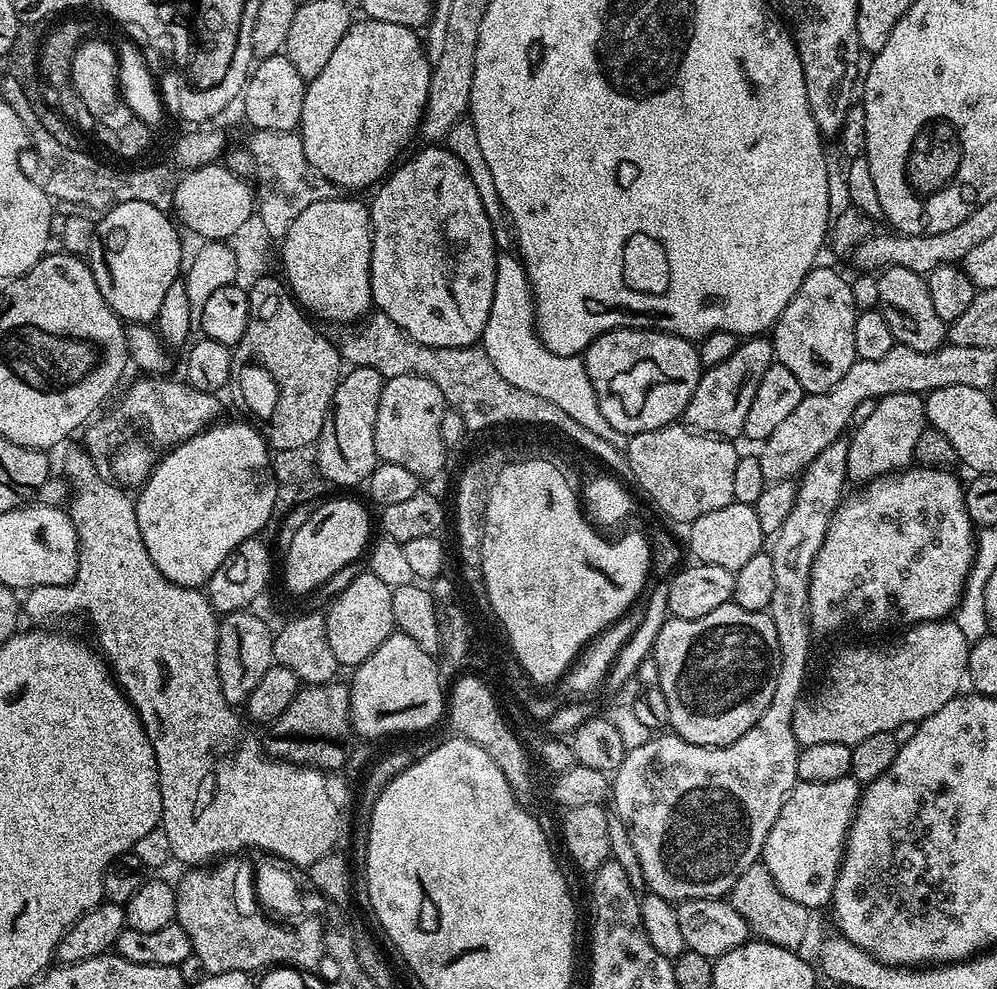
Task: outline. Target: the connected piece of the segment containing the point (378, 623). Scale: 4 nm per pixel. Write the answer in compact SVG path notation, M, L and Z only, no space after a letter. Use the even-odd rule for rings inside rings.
M361 571L361 576L356 576L336 597L332 600L328 612L323 613L326 622L326 639L330 641L330 650L334 650L334 658L337 665L348 667L348 670L355 670L362 662L366 662L366 658L370 658L370 654L374 654L374 650L378 650L378 646L382 646L382 642L386 642L386 638L390 638L396 628L394 622L394 606L392 605L392 588L386 586L386 582L382 582L379 578L374 578L374 574L370 571Z

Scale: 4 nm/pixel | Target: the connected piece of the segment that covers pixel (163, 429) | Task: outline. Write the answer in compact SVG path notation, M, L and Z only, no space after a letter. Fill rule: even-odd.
M144 374L139 378L141 380L134 381L125 390L124 397L117 402L116 408L110 409L111 407L109 407L103 415L93 419L87 425L86 431L83 433L83 436L85 435L83 447L93 457L101 458L100 456L104 455L107 457L115 452L121 444L125 443L124 431L134 427L135 424L148 428L149 437L147 436L147 439L153 445L175 446L182 443L183 440L189 440L203 432L209 422L221 419L219 400L221 397L217 393L195 389L194 386L185 383L180 378L171 380L173 377L168 374L163 376Z

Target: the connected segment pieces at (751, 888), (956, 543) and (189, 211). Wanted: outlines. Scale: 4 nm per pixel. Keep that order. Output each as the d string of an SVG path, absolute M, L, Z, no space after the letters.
M762 862L752 864L750 870L746 870L746 874L738 878L738 882L734 882L730 902L734 910L738 910L742 918L746 918L749 933L757 940L796 950L808 936L810 909L794 902L794 898L786 898L786 894L778 890L774 878L770 878L770 870L766 870Z
M909 466L899 472L889 472L887 476L867 481L857 488L860 489L853 496L845 495L841 499L826 530L826 538L814 558L808 587L808 622L811 631L819 634L819 632L836 632L839 628L857 628L860 632L880 632L883 628L903 630L914 624L923 624L925 620L943 620L951 617L960 604L964 593L964 583L968 581L972 564L976 560L978 539L978 529L973 524L964 501L965 485L962 480L960 484L959 478L948 468Z
M223 163L207 164L185 171L176 181L172 208L181 225L204 236L208 242L224 242L240 229L242 222L254 215L254 188L247 179L239 177Z

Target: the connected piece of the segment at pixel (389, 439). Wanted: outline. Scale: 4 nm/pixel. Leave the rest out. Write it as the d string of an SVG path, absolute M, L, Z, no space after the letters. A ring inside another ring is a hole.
M402 374L398 378L384 381L382 398L378 398L378 418L374 422L374 450L383 463L403 466L410 474L421 478L436 476L444 468L450 456L449 449L442 442L442 414L446 405L442 390L430 382L430 378Z

